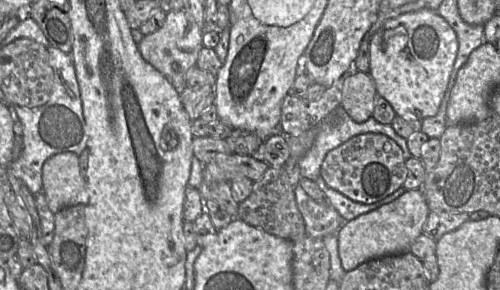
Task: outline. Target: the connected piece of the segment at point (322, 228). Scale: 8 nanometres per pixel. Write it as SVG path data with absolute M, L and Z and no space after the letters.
M299 184L294 187L294 194L307 236L323 240L325 236L337 233L348 222L329 201L316 202Z

